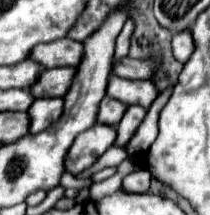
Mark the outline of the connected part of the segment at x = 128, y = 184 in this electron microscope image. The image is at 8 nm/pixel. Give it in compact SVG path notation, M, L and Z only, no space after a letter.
M146 168L128 174L122 182L122 188L126 192L148 192L148 186L150 186L150 172Z

